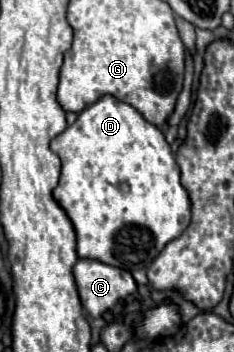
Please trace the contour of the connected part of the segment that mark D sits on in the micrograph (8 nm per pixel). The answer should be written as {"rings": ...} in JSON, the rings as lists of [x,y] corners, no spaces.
{"rings":[[[105,94],[79,112],[75,124],[51,140],[51,150],[61,158],[61,178],[55,198],[67,210],[77,232],[79,258],[99,260],[127,272],[147,270],[163,246],[181,236],[191,220],[189,192],[181,184],[181,172],[165,134],[149,124],[133,106]]]}

